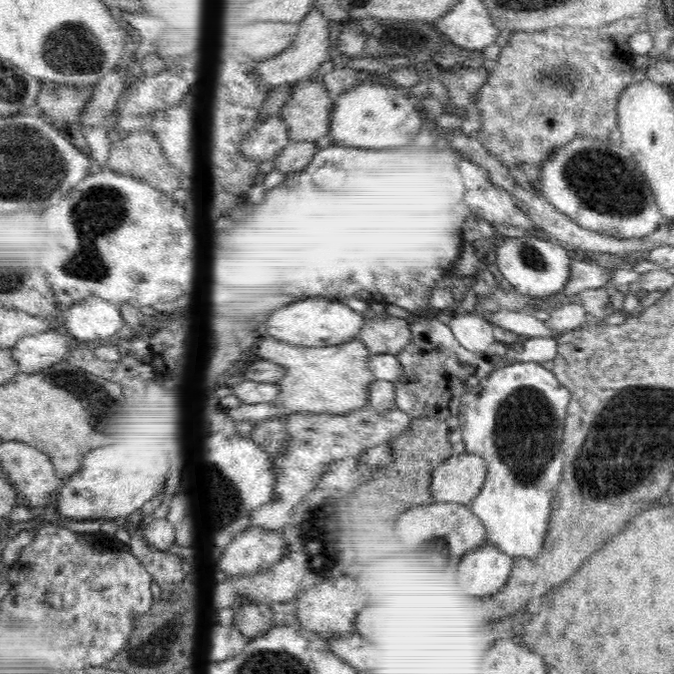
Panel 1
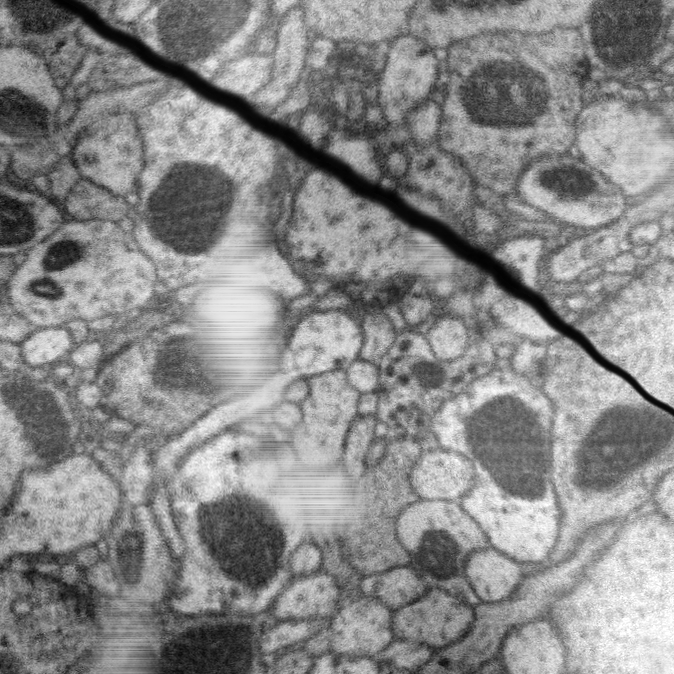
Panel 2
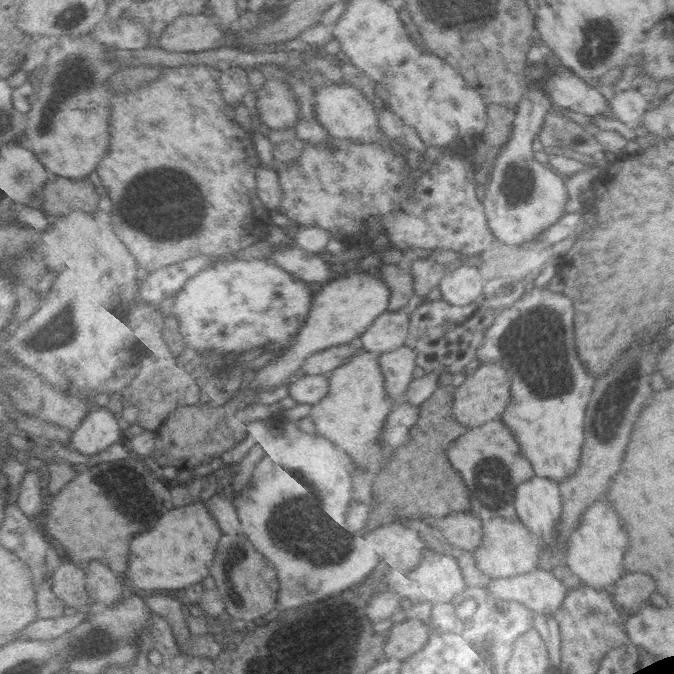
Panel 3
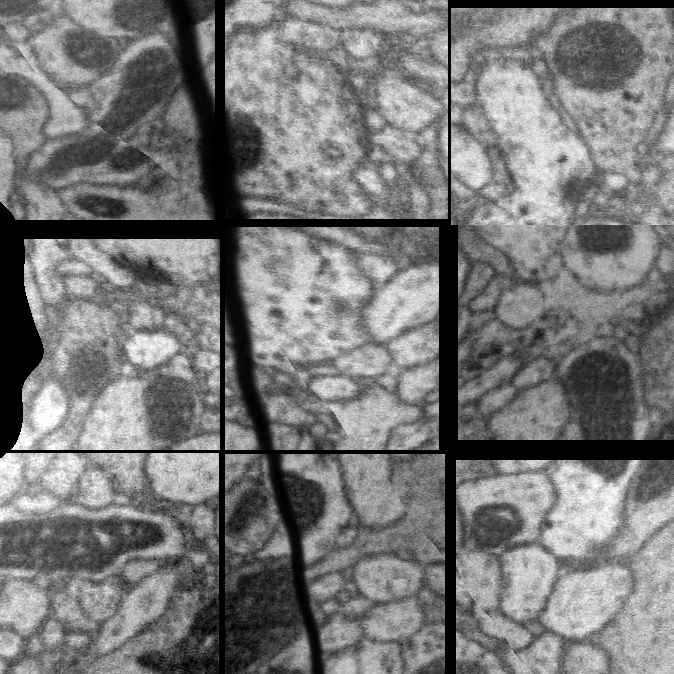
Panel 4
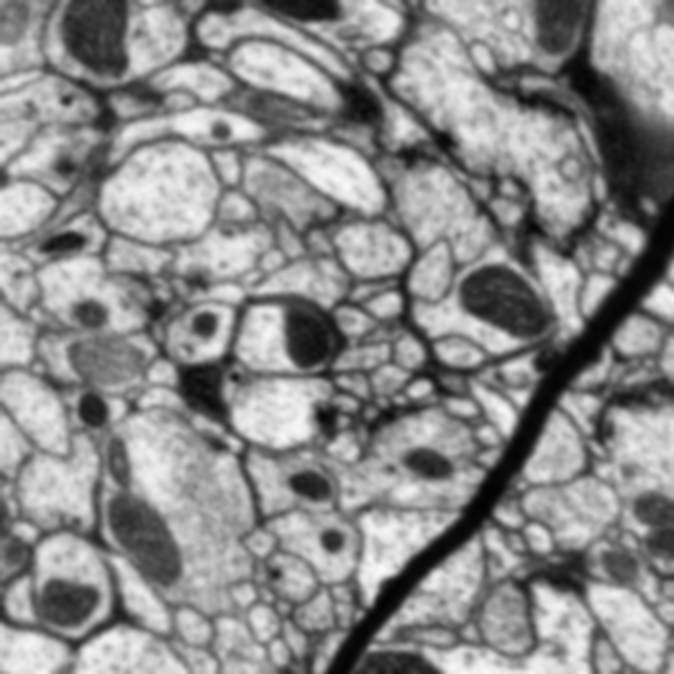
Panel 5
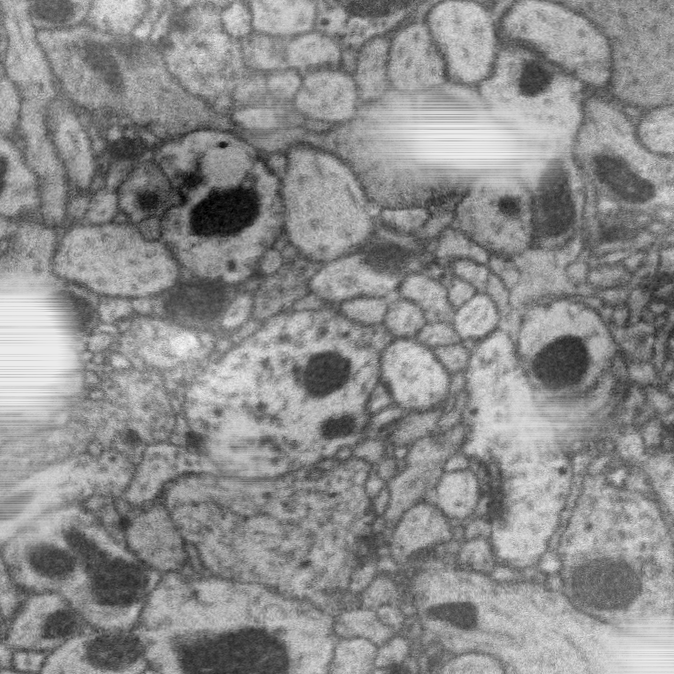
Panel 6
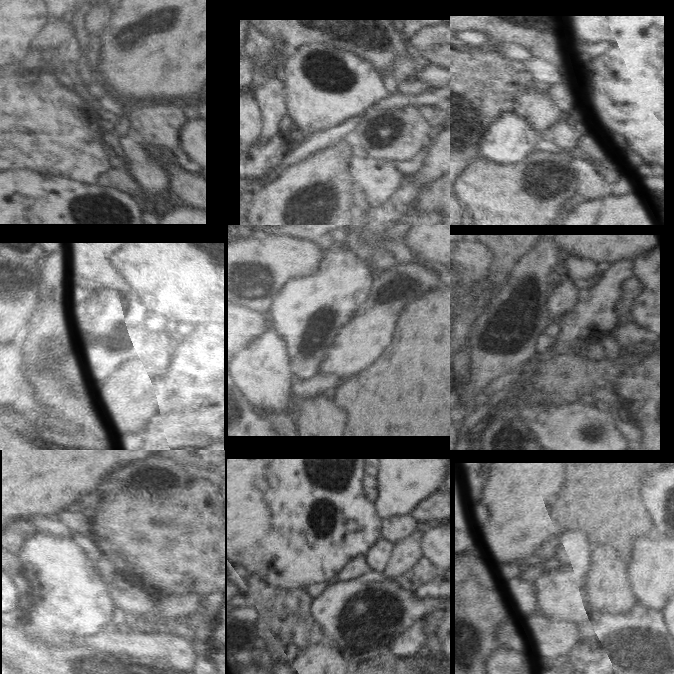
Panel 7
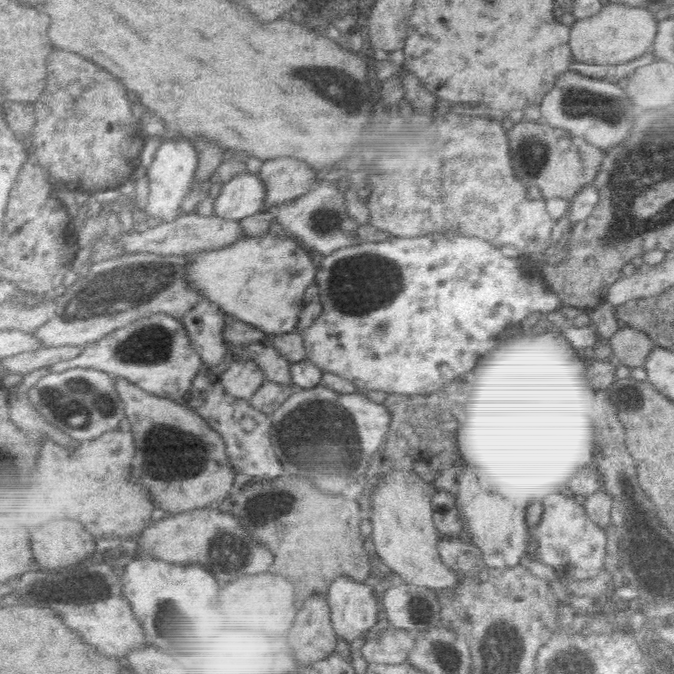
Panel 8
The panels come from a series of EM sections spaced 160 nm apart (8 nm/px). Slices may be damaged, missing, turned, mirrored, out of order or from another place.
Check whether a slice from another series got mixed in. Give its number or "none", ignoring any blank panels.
5

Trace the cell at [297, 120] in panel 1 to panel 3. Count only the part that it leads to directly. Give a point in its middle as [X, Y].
[277, 107]

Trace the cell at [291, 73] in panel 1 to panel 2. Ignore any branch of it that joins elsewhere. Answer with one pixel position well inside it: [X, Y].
[292, 51]

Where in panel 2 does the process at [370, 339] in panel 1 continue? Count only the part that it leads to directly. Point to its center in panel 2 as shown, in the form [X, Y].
[379, 335]

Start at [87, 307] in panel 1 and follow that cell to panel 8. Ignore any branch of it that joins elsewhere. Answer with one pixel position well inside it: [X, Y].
[668, 372]

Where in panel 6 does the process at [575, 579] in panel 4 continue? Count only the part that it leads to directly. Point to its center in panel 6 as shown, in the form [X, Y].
[578, 47]

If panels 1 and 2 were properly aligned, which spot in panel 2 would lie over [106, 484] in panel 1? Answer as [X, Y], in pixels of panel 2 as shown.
[39, 518]

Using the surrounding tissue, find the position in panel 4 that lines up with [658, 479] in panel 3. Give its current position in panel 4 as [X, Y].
[659, 578]

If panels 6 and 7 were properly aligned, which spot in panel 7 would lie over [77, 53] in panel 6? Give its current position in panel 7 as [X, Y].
[529, 398]

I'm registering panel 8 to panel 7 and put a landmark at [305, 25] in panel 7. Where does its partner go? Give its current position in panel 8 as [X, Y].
[170, 290]

